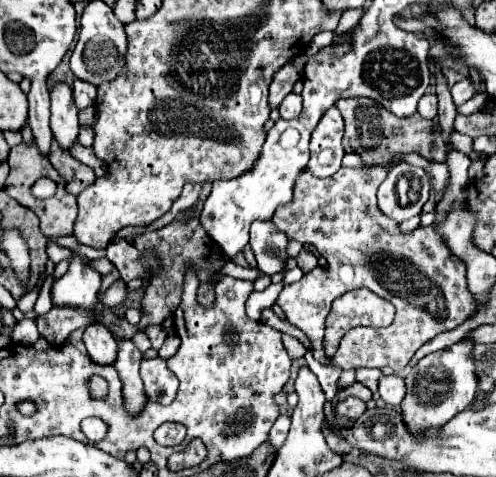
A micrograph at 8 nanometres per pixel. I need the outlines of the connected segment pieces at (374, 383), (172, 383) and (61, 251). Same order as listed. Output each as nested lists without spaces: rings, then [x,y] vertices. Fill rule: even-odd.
[[[356,369],[356,381],[362,381],[366,383],[366,387],[374,393],[376,387],[378,387],[378,377],[382,373],[378,369]]]
[[[162,357],[142,359],[140,377],[144,381],[144,389],[150,401],[156,401],[162,405],[170,405],[174,401],[178,391],[178,379],[166,367],[166,361]]]
[[[48,243],[48,257],[54,265],[58,265],[62,259],[70,259],[72,257],[72,251],[64,249],[64,247],[58,247],[56,243]]]

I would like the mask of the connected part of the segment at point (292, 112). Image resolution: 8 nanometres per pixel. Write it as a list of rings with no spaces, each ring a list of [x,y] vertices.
[[[288,93],[280,103],[282,119],[296,119],[302,113],[302,97],[296,93]]]

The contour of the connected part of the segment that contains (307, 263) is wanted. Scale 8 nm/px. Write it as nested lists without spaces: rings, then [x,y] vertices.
[[[302,249],[300,255],[296,257],[296,265],[298,265],[304,273],[308,273],[308,271],[312,271],[312,269],[318,265],[318,259],[316,259],[312,253],[308,253],[306,249]]]

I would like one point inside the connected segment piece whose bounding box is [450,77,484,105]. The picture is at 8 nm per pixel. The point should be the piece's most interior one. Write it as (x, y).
(461, 92)

